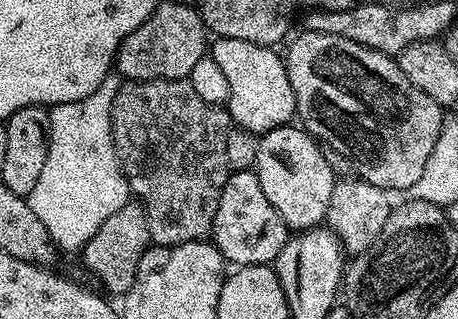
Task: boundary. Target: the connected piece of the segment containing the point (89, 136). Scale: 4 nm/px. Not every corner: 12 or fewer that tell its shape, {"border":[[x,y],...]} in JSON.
{"border":[[123,81],[49,109],[28,195],[58,250],[84,250],[129,181],[113,142]]}

